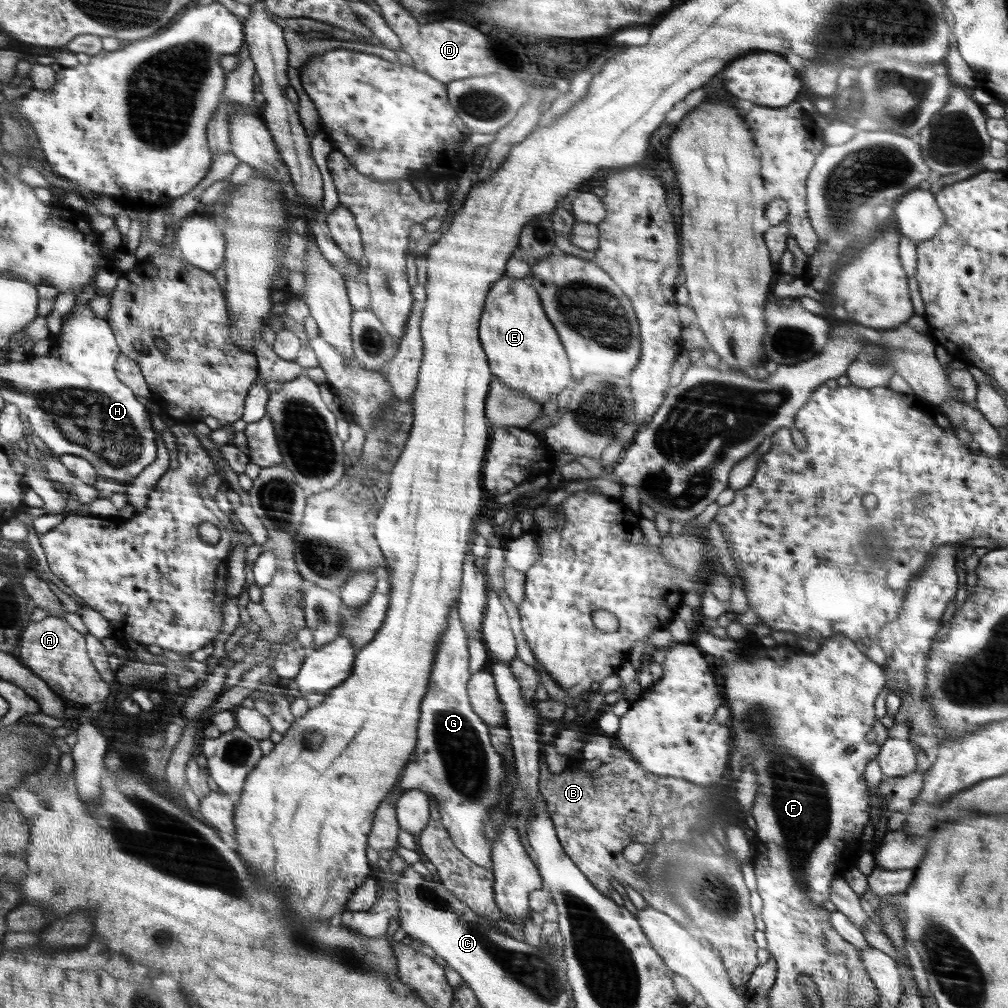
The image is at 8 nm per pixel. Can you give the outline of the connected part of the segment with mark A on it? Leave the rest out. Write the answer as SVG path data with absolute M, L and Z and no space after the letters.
M46 614L36 616L33 623L24 631L17 657L25 667L45 680L50 687L58 684L63 690L62 696L80 705L102 702L110 692L110 688L100 678L100 674L96 672L86 654L84 636L79 630L72 628L63 617Z

